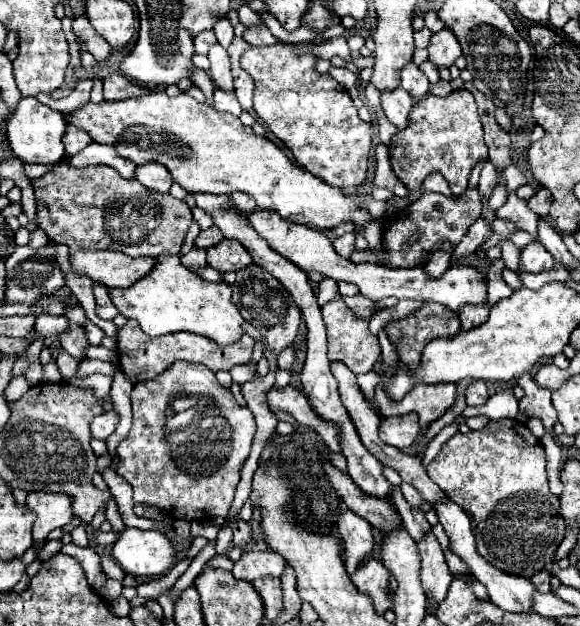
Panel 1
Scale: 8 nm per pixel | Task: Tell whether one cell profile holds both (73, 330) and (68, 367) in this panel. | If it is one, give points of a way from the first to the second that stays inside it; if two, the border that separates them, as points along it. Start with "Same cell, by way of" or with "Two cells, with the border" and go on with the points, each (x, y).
Two cells, with the border (63, 350), (66, 351), (66, 353), (69, 353), (72, 357), (75, 357), (75, 360), (81, 360)

